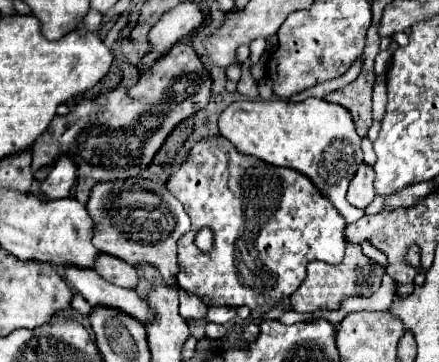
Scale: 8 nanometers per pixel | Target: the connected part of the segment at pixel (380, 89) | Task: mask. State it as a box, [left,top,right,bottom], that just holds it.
[372,77,386,121]

